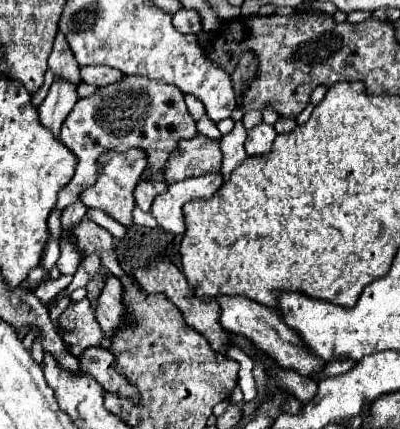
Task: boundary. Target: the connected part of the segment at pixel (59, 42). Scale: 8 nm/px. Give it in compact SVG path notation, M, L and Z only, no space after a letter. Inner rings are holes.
M62 31L56 33L56 39L54 39L54 49L48 57L48 67L54 71L54 75L58 77L64 77L68 81L72 81L74 85L80 83L80 73L78 73L78 63L68 47L68 41L64 37Z

